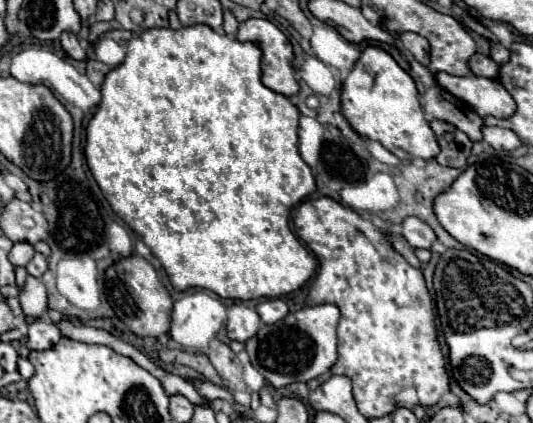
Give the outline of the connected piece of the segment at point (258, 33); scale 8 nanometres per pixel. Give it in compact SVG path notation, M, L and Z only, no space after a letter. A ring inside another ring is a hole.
M247 19L239 25L239 41L251 41L263 51L263 85L281 95L295 95L299 91L297 71L293 69L293 47L289 39L267 19Z

